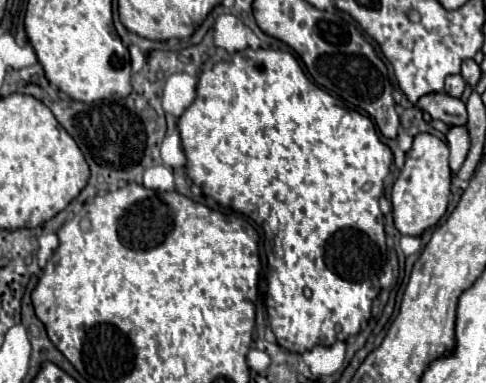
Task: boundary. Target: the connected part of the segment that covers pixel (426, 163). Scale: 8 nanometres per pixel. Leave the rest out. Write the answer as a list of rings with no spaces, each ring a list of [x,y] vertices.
[[[419,133],[413,139],[413,147],[407,153],[405,165],[393,185],[391,205],[395,227],[403,235],[419,237],[427,229],[435,227],[445,215],[451,195],[451,169],[449,169],[449,149],[447,145],[431,133]]]

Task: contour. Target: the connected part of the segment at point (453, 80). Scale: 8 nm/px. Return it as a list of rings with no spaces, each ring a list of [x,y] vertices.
[[[461,75],[447,77],[447,81],[445,81],[445,93],[447,93],[447,95],[451,95],[451,97],[461,97],[463,89],[465,89],[465,81],[463,81]]]

